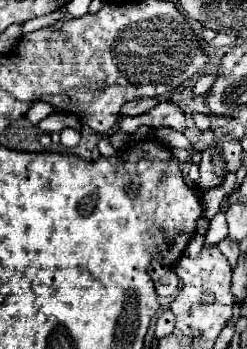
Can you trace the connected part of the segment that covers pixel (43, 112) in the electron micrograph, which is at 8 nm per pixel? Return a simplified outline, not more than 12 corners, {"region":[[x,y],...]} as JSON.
{"region":[[36,102],[26,112],[26,120],[36,126],[54,112],[48,102]]}

